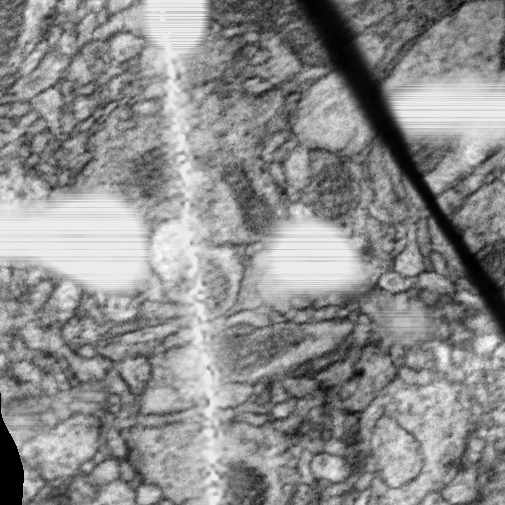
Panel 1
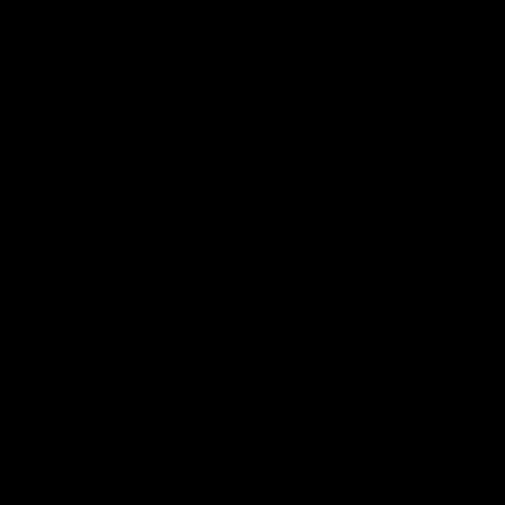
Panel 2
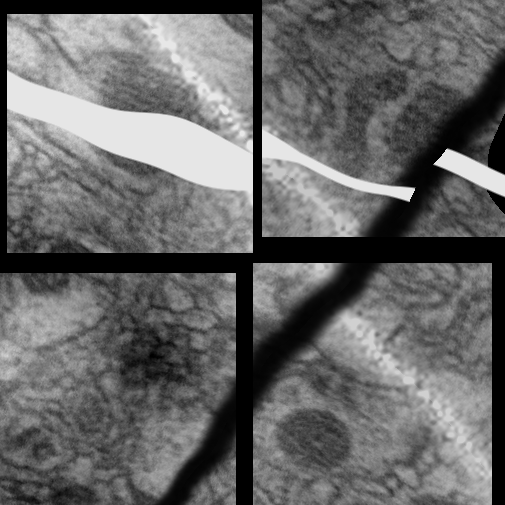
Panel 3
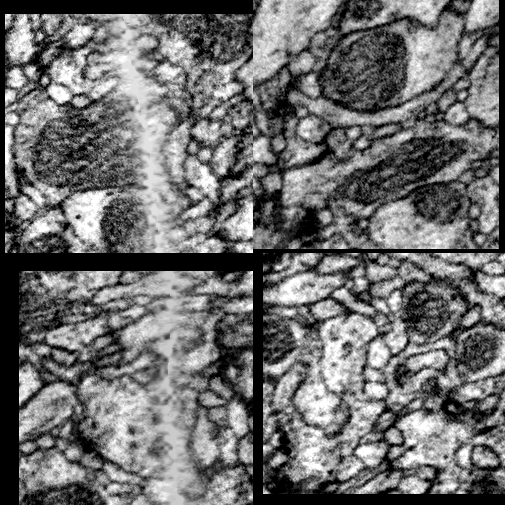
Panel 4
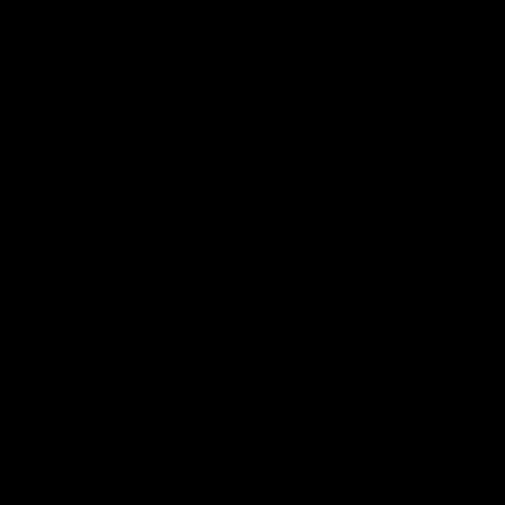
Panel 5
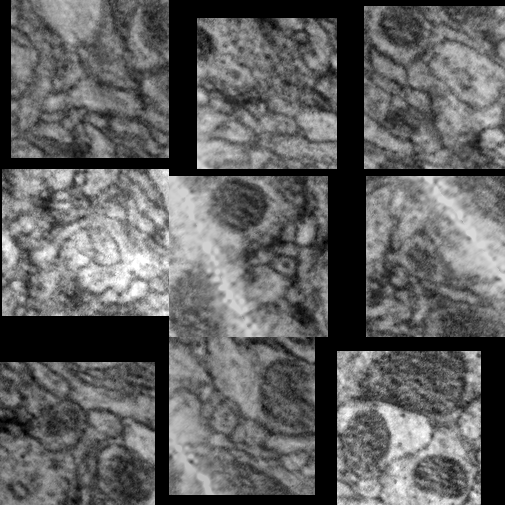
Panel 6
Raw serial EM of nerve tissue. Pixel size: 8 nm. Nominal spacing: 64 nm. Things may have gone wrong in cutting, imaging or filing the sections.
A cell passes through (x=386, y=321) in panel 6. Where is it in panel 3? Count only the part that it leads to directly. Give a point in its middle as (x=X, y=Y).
(x=76, y=354)

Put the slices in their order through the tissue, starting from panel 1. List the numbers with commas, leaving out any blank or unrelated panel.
1, 3, 4, 6

